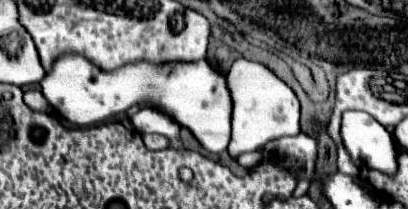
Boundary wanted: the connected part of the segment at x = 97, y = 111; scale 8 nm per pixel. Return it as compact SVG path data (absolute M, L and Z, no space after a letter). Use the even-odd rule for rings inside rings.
M61 55L53 69L41 81L41 93L51 107L69 123L87 127L109 119L109 115L125 113L129 107L149 101L157 103L179 125L187 127L203 149L209 153L223 153L231 135L231 97L227 91L227 79L213 69L205 59L197 63L133 63L115 71L101 71L81 55Z

